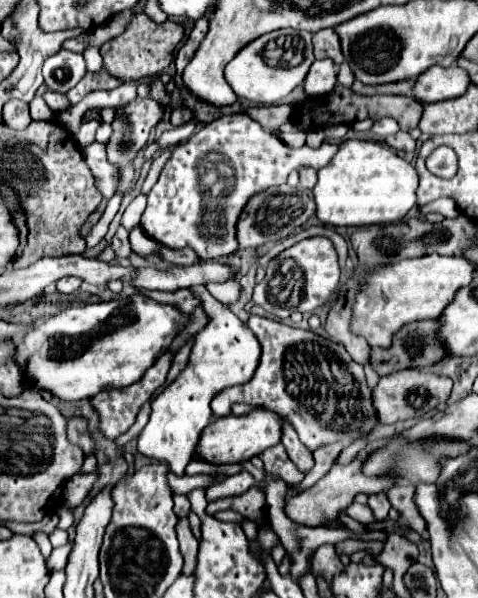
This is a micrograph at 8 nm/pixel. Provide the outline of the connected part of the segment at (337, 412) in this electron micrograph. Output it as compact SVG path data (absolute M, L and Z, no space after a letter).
M251 315L247 325L257 335L263 355L249 383L229 387L213 399L211 409L217 417L229 415L233 403L265 405L283 417L297 419L301 441L311 451L335 441L347 443L373 431L377 419L363 365L353 361L341 343L257 315Z

